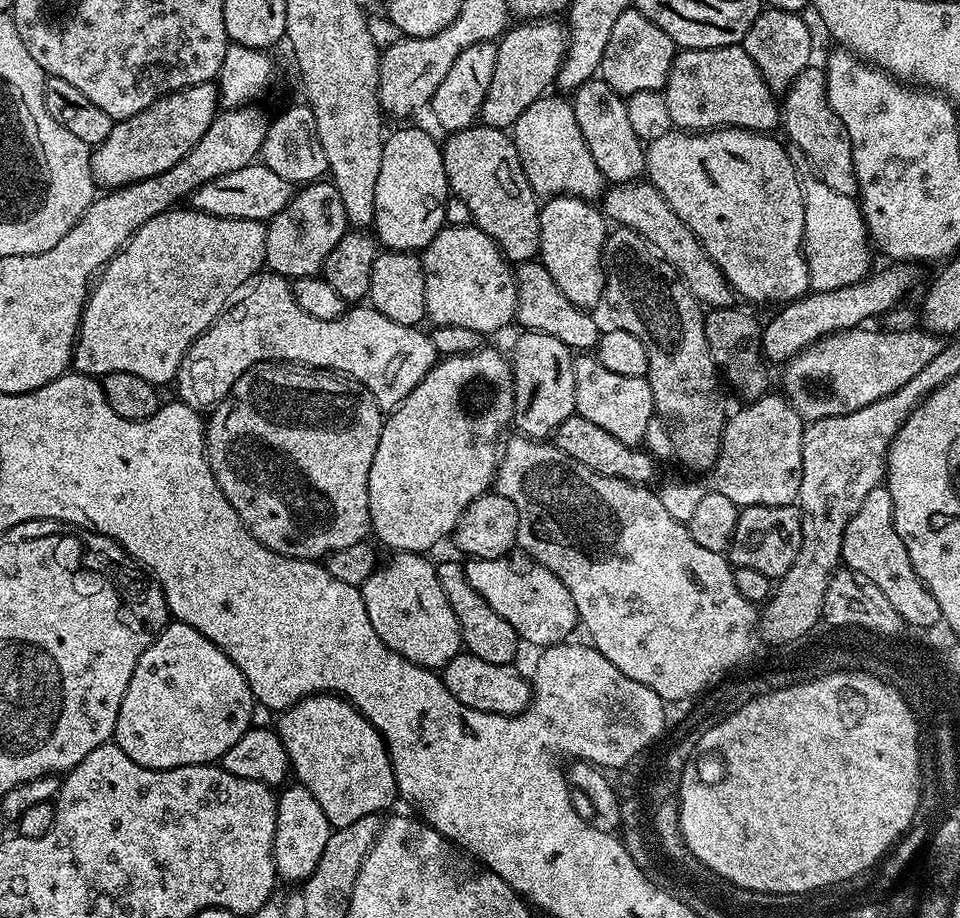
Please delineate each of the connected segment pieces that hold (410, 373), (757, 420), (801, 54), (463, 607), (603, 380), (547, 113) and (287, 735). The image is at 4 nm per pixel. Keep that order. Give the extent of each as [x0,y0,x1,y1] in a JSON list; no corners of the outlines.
[[174,274,438,410],[710,394,804,509],[742,8,813,93],[436,560,522,664],[574,354,654,446],[510,94,606,201],[279,694,397,829]]

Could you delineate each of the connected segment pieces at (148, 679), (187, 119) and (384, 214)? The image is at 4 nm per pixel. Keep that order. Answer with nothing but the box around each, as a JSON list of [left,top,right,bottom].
[[114,622,254,768],[92,82,220,190],[374,128,450,253]]

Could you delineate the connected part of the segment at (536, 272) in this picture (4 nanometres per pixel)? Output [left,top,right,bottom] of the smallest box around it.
[515,259,601,350]

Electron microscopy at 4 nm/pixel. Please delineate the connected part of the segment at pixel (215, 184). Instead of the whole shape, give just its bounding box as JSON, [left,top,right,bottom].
[190,162,293,222]

